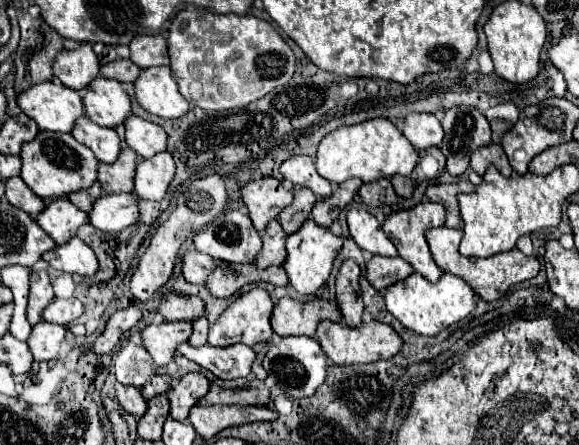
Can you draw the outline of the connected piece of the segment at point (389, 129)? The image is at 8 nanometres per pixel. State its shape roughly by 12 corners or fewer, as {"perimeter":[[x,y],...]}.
{"perimeter":[[388,119],[342,125],[316,153],[332,185],[410,175],[418,153]]}

